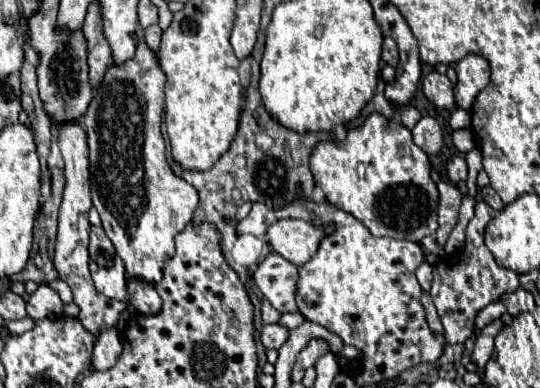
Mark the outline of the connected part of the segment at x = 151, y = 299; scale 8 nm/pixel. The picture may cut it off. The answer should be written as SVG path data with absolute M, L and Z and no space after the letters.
M127 277L127 293L131 305L143 315L151 315L161 309L161 297L155 287L141 277Z

